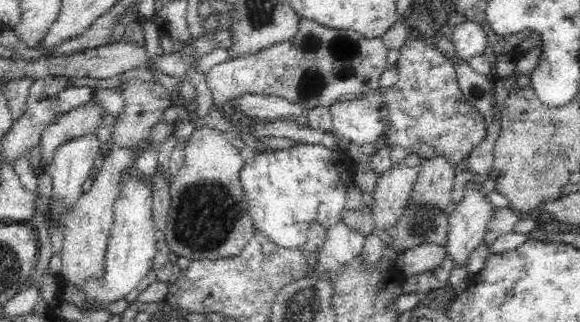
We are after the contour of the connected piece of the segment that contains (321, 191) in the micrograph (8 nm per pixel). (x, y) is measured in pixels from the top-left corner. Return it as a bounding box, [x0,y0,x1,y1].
[239,142,355,249]

